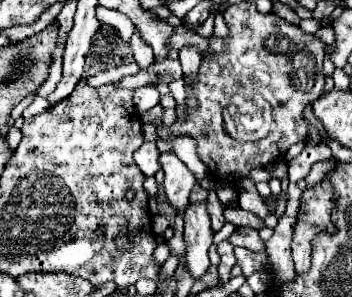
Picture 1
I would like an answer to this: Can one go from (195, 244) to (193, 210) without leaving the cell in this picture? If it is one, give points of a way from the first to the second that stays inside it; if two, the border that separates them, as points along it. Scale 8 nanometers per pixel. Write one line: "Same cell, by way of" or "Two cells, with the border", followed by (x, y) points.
Same cell, by way of (194, 243)

